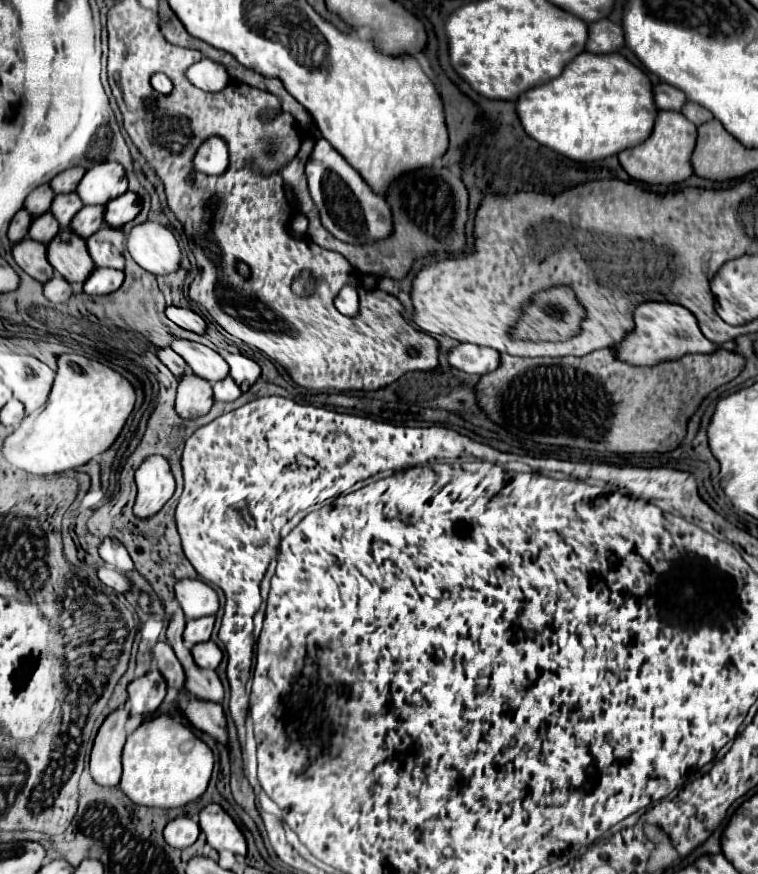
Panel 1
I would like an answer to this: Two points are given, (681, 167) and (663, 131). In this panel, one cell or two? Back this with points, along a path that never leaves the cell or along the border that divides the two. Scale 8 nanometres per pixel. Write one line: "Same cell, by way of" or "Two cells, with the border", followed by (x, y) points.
Same cell, by way of (678, 145)

